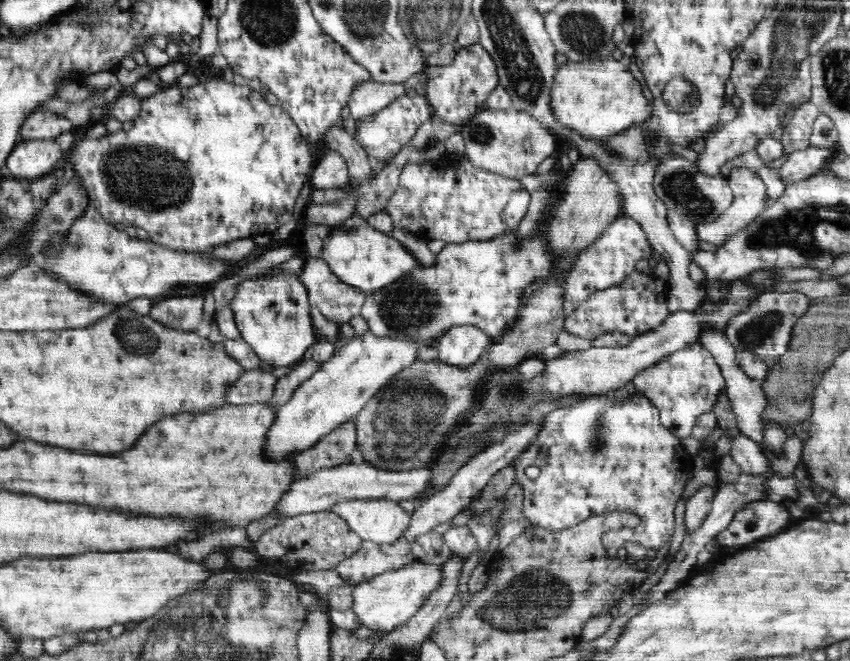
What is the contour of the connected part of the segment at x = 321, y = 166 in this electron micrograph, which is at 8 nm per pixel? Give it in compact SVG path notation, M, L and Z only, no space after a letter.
M327 150L314 163L310 174L311 190L342 189L351 184L346 160L337 152Z

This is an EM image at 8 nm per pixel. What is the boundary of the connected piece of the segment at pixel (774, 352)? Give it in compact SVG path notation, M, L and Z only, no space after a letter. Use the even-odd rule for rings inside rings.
M793 291L785 293L765 292L758 295L746 311L736 315L725 328L725 335L738 352L752 352L766 365L772 367L788 350L794 325L809 309L813 300L803 293Z

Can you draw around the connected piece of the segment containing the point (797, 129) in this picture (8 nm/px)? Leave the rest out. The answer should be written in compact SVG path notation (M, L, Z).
M810 101L808 104L800 105L794 112L792 120L788 122L788 128L784 129L786 138L784 152L792 154L809 146L813 125L819 114L817 106Z

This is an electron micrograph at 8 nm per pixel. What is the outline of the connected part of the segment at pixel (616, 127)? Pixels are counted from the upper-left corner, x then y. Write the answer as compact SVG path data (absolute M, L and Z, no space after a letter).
M580 61L558 66L551 90L552 109L560 125L572 129L580 137L604 140L641 125L651 116L652 106L642 93L640 83L620 61Z

